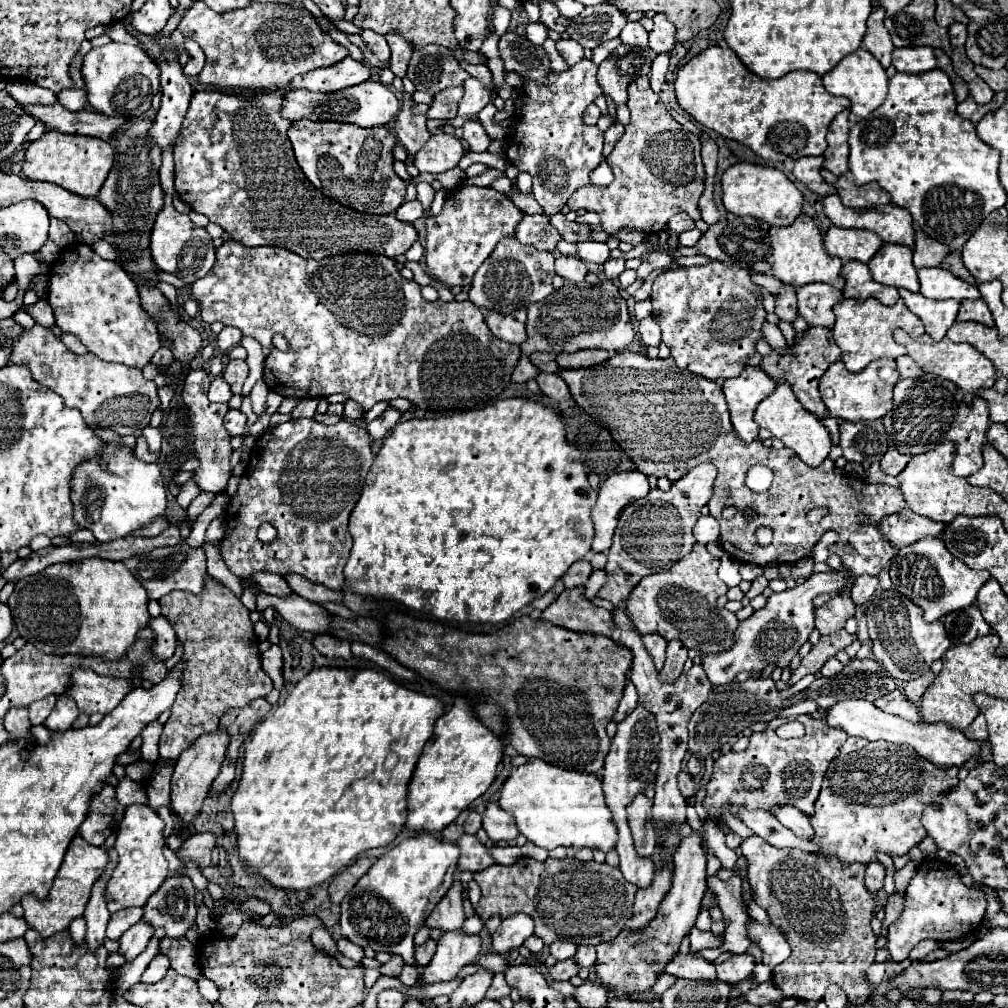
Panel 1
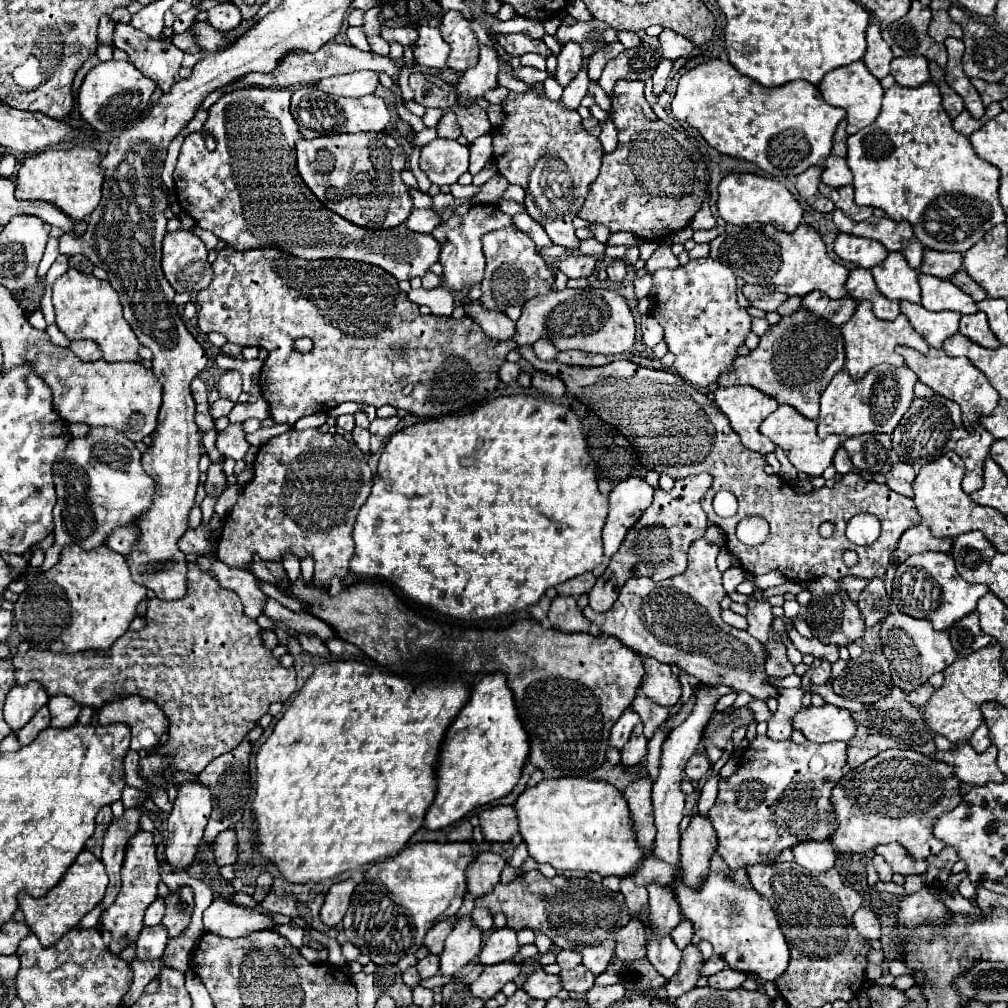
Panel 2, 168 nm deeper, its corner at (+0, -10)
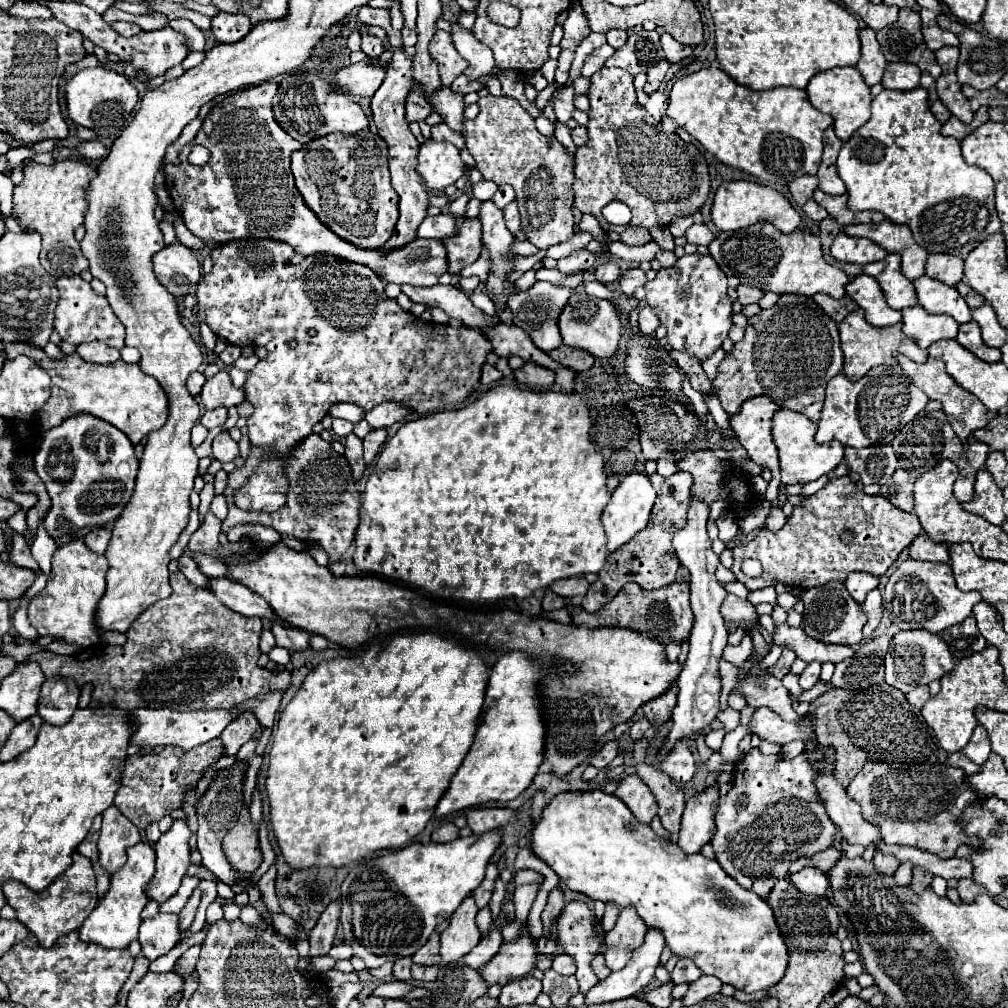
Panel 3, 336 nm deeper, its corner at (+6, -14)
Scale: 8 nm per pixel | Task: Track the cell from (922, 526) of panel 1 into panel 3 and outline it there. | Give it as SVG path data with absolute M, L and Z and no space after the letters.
M920 533L908 547L910 559L920 561L948 561L948 545L946 543L934 543L928 535Z

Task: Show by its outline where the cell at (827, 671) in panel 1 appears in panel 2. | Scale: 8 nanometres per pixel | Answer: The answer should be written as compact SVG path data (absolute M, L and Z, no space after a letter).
M822 661L822 663L814 669L814 673L812 673L812 683L816 683L816 685L826 683L828 677L830 677L830 663L828 663L828 661Z

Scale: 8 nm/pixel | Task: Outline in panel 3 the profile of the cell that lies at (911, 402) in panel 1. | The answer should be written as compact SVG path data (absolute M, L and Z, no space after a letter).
M920 411L914 417L914 423L906 423L906 427L902 427L902 431L898 431L898 435L892 441L894 453L898 455L898 467L906 469L910 473L922 475L924 471L928 471L930 467L938 465L944 459L950 459L956 463L960 477L954 483L954 497L964 503L970 501L974 497L974 481L976 481L976 473L984 467L984 461L990 453L990 447L982 441L972 441L970 447L964 447L960 443L960 439L956 437L956 433L952 431L944 411Z

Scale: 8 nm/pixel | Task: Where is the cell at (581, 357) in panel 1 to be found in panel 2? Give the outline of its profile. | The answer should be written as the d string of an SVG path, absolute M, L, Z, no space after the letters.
M560 351L556 355L556 361L566 363L566 365L580 365L580 367L598 367L598 365L606 365L612 361L612 357L604 357L604 355L590 355L584 351Z

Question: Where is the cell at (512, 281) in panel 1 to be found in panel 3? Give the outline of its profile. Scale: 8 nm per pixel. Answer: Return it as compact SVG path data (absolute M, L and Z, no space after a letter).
M484 201L480 205L480 221L482 221L482 247L490 253L490 271L486 281L486 293L494 297L510 297L514 293L514 285L508 283L508 275L512 271L514 253L510 251L514 243L514 235L504 225L502 211L492 203Z

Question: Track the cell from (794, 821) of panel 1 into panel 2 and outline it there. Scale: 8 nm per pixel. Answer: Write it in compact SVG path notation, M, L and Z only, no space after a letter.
M800 843L792 847L796 863L810 869L810 871L828 871L834 867L836 851L832 851L832 843Z

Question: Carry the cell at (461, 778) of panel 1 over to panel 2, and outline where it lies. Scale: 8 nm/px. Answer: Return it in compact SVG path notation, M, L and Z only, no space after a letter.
M504 673L486 675L472 691L472 697L464 711L456 717L456 721L450 725L446 739L440 749L440 765L438 765L438 793L436 799L426 813L426 829L442 829L446 825L452 825L460 821L464 815L468 815L472 809L486 805L490 801L496 801L500 797L506 797L520 781L522 769L528 763L530 755L530 741L528 733L518 717L516 705L514 705L514 693L508 687L508 681Z

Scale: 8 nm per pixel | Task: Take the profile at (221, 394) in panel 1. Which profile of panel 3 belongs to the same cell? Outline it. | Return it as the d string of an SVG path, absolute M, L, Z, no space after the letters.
M220 407L220 409L214 409L214 411L206 411L206 413L200 417L200 423L202 423L206 429L212 429L212 427L224 425L224 423L226 423L226 417L228 417L228 409L226 409L226 407Z

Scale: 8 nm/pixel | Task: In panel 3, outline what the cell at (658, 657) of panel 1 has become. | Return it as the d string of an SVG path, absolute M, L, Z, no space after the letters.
M672 685L670 691L664 691L662 695L658 695L658 699L652 699L650 703L644 703L644 715L652 725L660 725L666 723L672 717L672 709L676 707L676 695L678 695L678 687Z

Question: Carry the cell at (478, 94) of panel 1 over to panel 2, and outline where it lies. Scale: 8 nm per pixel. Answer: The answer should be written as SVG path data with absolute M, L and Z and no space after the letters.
M480 45L480 61L476 67L464 71L458 91L460 91L460 105L464 103L476 103L478 97L482 97L486 91L494 89L498 85L496 77L500 71L500 61L496 49L488 45Z

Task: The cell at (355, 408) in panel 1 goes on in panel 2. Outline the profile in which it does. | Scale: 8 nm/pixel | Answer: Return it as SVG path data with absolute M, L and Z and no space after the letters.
M356 427L356 429L352 431L352 439L354 439L354 443L360 447L362 453L370 453L370 433L368 433L368 429Z

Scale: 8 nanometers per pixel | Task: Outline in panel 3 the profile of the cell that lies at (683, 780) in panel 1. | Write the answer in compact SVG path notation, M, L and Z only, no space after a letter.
M648 739L634 741L634 769L652 789L652 793L660 805L658 817L660 817L664 829L668 829L672 835L678 835L680 817L682 817L682 811L686 805L684 791L678 785L674 785L674 781L666 773L648 765L646 755L648 755Z

